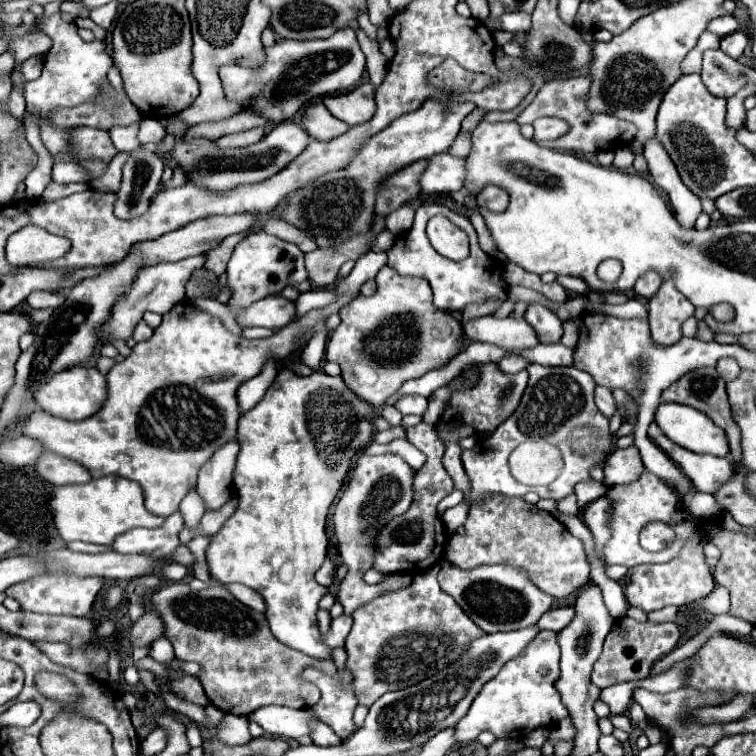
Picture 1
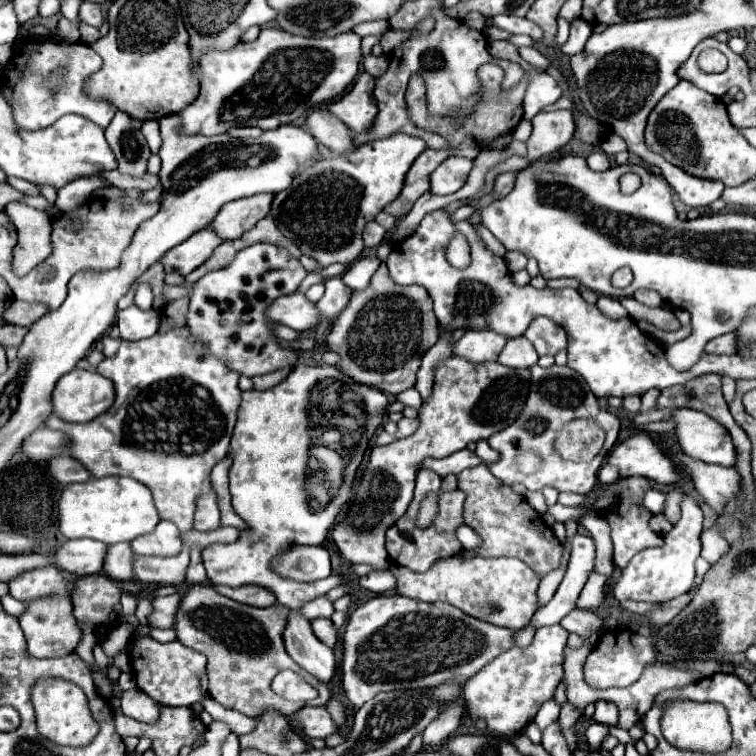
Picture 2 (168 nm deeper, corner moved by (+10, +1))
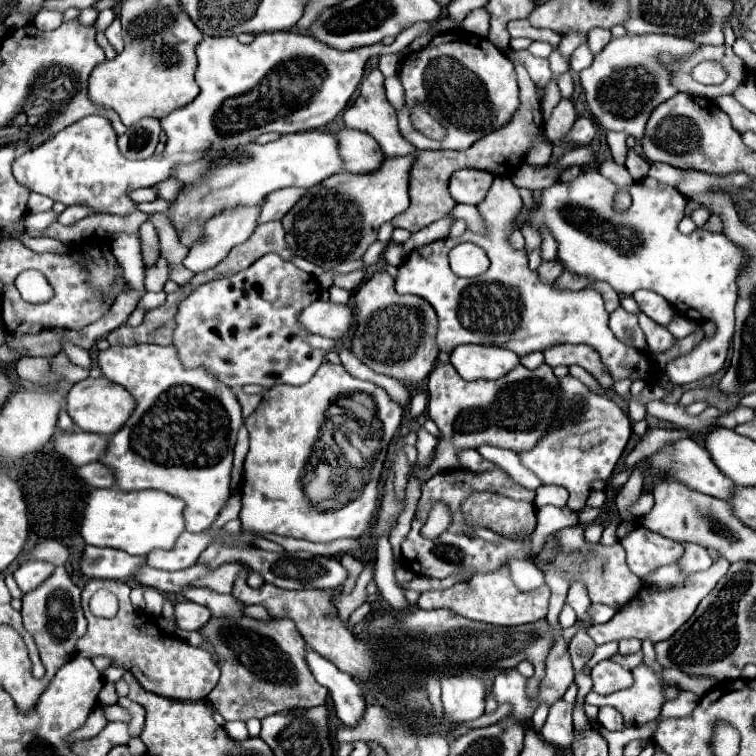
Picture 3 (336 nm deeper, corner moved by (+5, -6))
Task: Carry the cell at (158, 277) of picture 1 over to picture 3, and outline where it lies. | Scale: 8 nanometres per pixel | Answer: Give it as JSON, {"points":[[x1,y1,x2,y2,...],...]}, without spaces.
{"points":[[259,204,257,206,251,206,251,208,237,208,237,210,231,210,231,212,221,212,219,216,211,218,205,226,203,226,203,236,201,240,197,240,185,260,183,260,183,266,189,268,193,274,199,274,199,272,205,272,209,268,215,268,227,254,233,246,237,244,243,244,255,230,257,226,257,216,259,216]]}

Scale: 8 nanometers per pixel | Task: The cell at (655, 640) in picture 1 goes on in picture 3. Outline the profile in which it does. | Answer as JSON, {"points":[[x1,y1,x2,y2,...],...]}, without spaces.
{"points":[[613,660,599,662,591,670,591,678,593,678,593,690,601,696,607,696,607,694,613,694,613,692,633,686,631,670,623,668,621,664,617,664]]}

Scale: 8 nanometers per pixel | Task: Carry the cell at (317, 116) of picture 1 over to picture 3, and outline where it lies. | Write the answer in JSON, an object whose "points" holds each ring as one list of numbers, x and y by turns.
{"points":[[341,128,335,134,335,138,337,138,339,154,341,154,341,160,343,160,347,172,367,174,367,172,379,168,379,164,385,158,379,144,365,132]]}

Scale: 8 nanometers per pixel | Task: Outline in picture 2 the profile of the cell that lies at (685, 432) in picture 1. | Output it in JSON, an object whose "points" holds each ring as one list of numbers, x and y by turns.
{"points":[[680,409,672,415,676,421,676,437,682,451,698,461,722,467,736,465,736,449,724,425,702,411]]}

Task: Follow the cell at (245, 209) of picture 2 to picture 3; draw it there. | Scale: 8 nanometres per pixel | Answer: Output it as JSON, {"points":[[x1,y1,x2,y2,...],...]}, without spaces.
{"points":[[283,188,283,190,271,192,261,204,261,214,259,214,257,224,281,220,295,206,299,196,303,196,303,192,305,188]]}

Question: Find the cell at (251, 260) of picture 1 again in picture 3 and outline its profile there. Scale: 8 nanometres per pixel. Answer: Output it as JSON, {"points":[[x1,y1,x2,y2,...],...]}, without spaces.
{"points":[[265,254,249,268,191,292,179,304,173,342,187,368,205,366,233,390,245,384,299,386,325,360,325,352,311,348,305,342,307,330,297,324,297,314,317,298,319,284,313,276,277,254]]}

